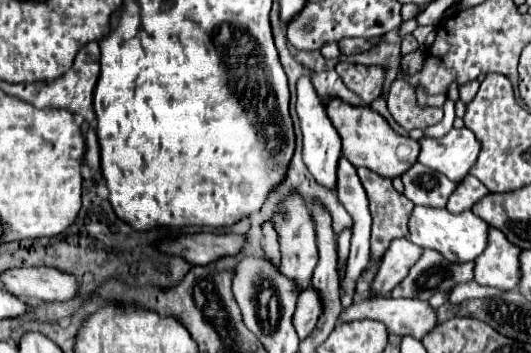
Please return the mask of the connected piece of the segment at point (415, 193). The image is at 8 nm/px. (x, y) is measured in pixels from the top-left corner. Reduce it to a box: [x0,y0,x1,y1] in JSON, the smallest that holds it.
[402,163,458,207]

